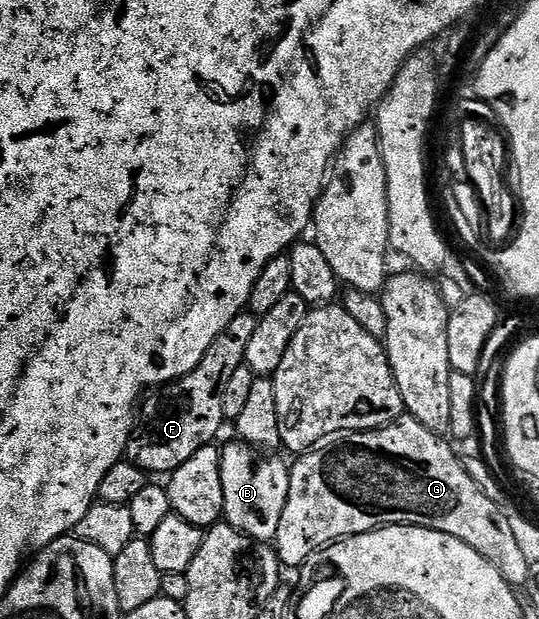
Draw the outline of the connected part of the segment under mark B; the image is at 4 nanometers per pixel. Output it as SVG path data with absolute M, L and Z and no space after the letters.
M233 443L220 448L220 482L224 482L222 515L225 523L255 542L272 542L276 538L276 530L280 530L280 518L284 518L284 506L288 502L290 468L282 460L262 460L254 465L255 449L249 444Z

